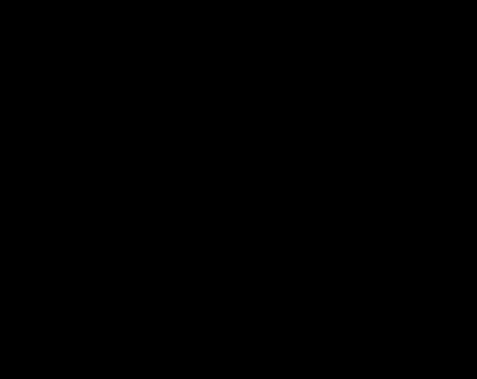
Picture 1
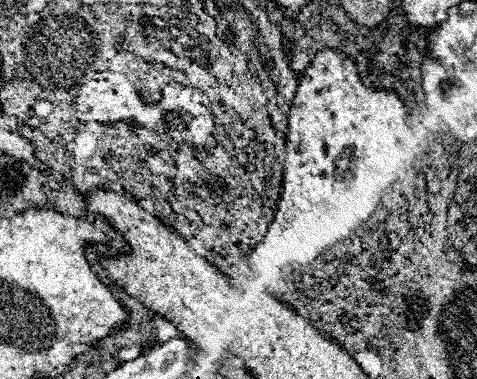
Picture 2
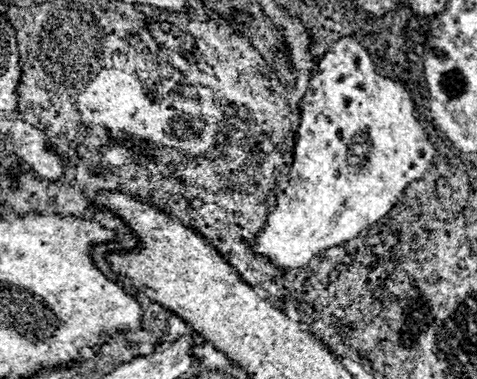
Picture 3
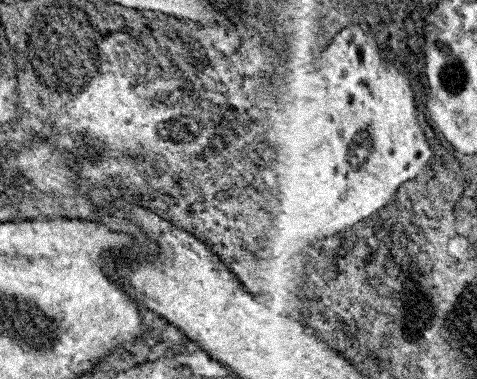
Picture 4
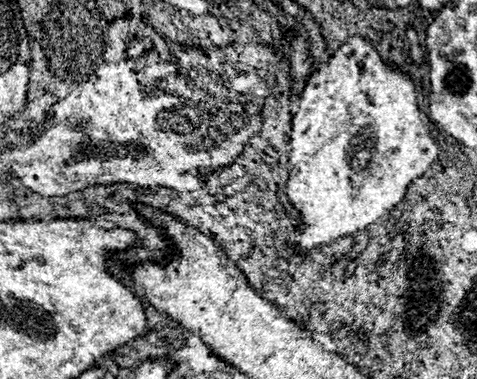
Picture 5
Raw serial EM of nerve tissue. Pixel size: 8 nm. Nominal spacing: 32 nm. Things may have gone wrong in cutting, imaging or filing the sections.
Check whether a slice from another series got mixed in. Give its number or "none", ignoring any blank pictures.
none

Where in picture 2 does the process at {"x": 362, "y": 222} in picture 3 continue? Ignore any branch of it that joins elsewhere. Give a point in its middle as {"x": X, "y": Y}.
{"x": 347, "y": 150}

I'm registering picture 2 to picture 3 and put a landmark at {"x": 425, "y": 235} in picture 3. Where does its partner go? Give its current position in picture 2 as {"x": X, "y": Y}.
{"x": 410, "y": 234}

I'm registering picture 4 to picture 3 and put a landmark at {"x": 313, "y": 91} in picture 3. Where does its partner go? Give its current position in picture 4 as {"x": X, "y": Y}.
{"x": 313, "y": 86}

